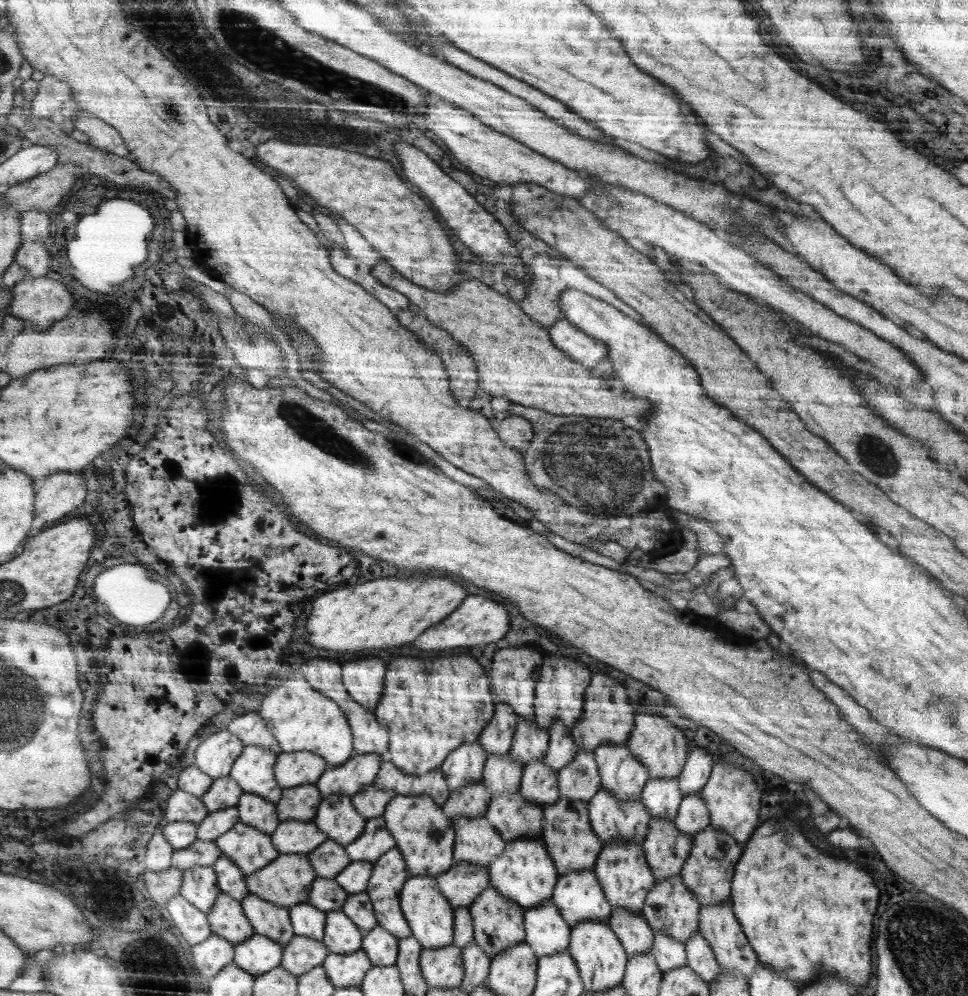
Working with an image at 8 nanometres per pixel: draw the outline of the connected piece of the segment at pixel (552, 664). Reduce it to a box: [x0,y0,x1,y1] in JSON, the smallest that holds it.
[535,656,591,731]

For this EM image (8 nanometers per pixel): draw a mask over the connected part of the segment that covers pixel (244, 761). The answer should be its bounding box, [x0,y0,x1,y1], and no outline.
[231,746,284,804]

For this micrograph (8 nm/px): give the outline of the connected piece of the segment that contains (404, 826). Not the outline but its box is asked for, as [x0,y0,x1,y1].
[383,794,456,878]

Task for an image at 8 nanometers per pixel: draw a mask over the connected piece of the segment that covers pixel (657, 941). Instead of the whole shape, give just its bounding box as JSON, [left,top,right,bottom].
[651,932,687,976]

